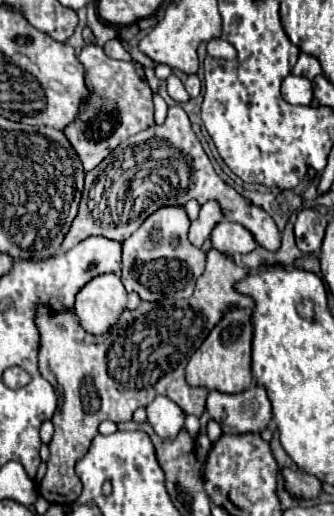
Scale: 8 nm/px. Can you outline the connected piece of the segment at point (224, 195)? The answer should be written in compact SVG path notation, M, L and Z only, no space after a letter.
M171 107L167 111L167 119L163 125L153 125L153 127L129 137L123 145L119 145L113 153L109 153L101 161L101 165L97 165L93 171L89 171L85 175L85 189L83 189L83 197L79 203L79 213L77 213L69 233L63 239L61 249L67 251L91 235L103 235L103 237L109 237L115 241L125 241L159 207L163 207L163 205L185 205L189 199L197 199L201 205L209 199L219 201L225 219L241 223L245 229L249 229L261 247L265 247L267 251L277 251L281 247L281 233L279 233L275 221L271 219L271 215L265 213L261 207L251 205L247 199L243 199L233 187L229 187L215 173L209 157L205 155L205 151L201 147L201 141L197 139L197 135L191 129L191 121L189 121L187 113L181 107Z

